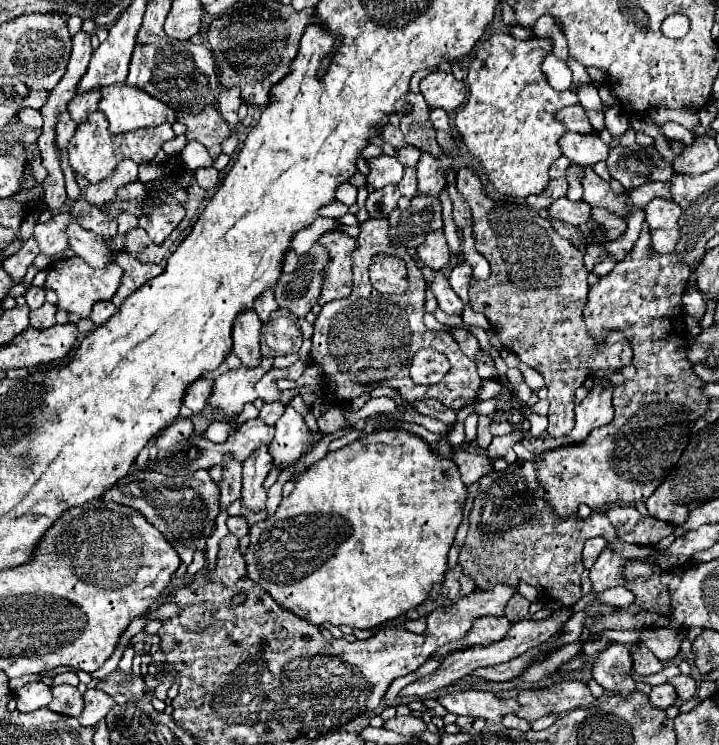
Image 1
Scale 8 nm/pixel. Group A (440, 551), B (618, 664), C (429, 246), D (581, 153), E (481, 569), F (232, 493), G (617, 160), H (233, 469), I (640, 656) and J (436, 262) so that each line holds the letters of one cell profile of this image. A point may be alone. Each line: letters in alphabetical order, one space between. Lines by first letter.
A
B
C J
D
E
F H
G
I

